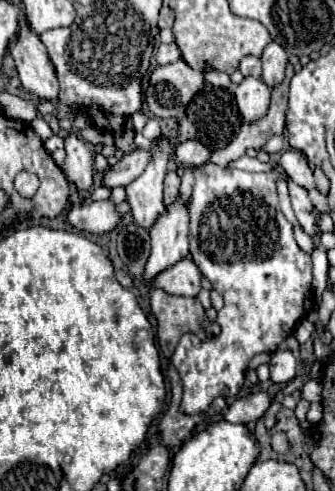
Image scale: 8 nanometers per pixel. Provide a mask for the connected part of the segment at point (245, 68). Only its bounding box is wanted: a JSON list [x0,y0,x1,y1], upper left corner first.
[239,57,261,77]

